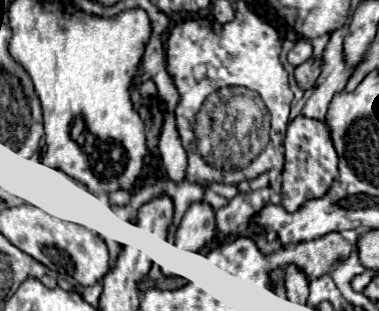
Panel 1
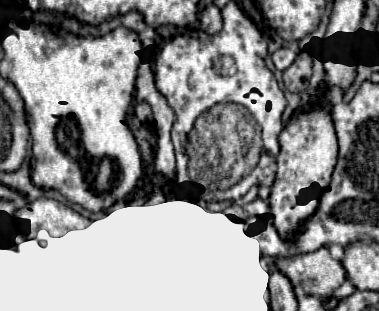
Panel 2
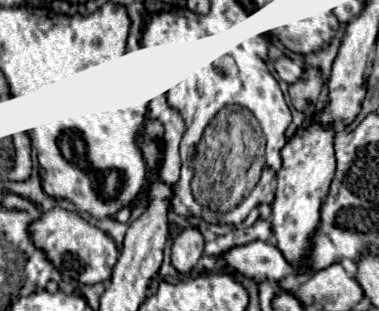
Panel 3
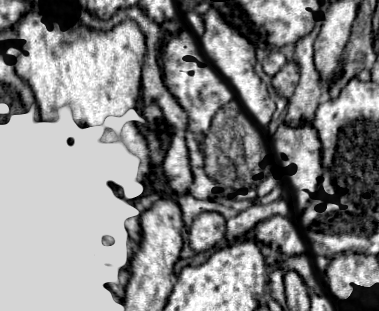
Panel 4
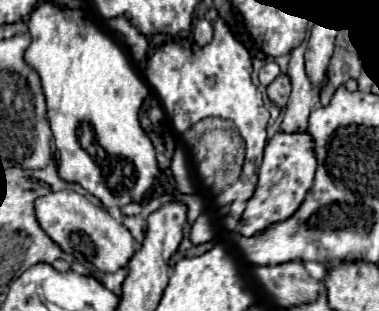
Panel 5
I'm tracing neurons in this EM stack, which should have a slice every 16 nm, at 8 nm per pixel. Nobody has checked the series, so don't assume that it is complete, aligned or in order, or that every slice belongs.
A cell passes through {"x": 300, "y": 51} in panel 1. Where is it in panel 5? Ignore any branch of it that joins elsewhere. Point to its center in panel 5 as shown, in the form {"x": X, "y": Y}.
{"x": 268, "y": 73}

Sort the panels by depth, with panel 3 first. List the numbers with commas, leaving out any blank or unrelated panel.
3, 2, 4, 5, 1

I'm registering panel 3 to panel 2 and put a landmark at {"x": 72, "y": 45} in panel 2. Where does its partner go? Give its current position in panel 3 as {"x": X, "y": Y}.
{"x": 62, "y": 26}

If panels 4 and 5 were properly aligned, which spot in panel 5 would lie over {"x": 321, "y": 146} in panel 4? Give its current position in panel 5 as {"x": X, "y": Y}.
{"x": 316, "y": 145}

